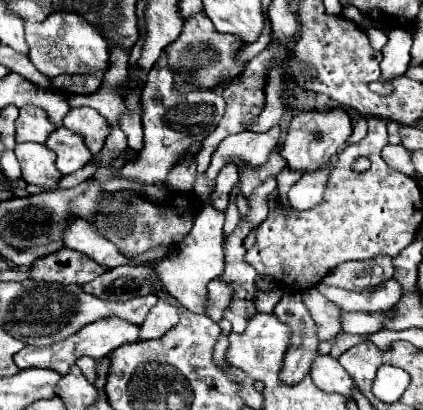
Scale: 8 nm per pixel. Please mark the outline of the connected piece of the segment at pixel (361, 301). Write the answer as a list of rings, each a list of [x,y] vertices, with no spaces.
[[[390,279],[388,283],[382,283],[374,291],[344,291],[340,287],[330,287],[322,283],[322,295],[336,303],[342,311],[364,311],[364,313],[382,313],[392,309],[400,297],[402,297],[402,287],[398,281]]]

